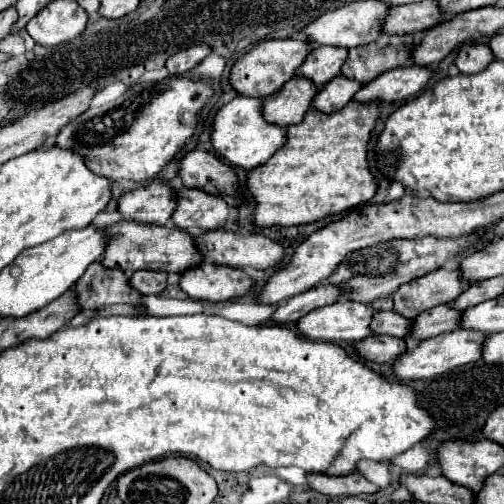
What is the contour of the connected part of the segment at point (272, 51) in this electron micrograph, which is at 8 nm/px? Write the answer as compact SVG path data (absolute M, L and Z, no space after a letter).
M285 38L285 40L265 40L261 42L257 48L253 48L251 52L247 52L245 56L241 56L233 70L231 70L231 86L245 96L255 96L255 98L263 98L269 94L275 94L277 90L281 90L281 86L295 76L295 70L305 62L307 54L311 52L313 46L309 46L309 42L305 40L295 40L295 38Z

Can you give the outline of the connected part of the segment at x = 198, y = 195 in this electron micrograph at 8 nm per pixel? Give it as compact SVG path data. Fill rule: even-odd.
M181 188L177 196L177 208L171 220L179 228L191 230L193 226L197 226L203 232L209 232L225 228L227 222L237 224L237 206L229 206L221 196L211 196L195 188Z

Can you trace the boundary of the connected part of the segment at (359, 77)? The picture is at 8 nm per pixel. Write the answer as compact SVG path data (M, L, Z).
M381 34L367 46L349 50L349 58L341 68L341 74L361 84L371 82L379 74L405 66L411 62L411 52L417 40L413 34Z

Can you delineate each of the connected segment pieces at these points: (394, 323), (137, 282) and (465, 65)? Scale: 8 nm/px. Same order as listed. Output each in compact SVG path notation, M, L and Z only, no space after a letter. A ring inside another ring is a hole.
M377 312L371 322L371 328L375 334L389 334L397 338L407 338L411 326L413 326L413 320L397 312Z
M139 270L131 276L131 286L135 290L139 290L143 296L161 294L167 286L167 274L165 272L153 272L153 270Z
M467 42L461 46L459 54L457 54L457 68L463 74L477 74L481 70L485 70L491 62L493 62L493 52L489 50L489 44L485 42Z

